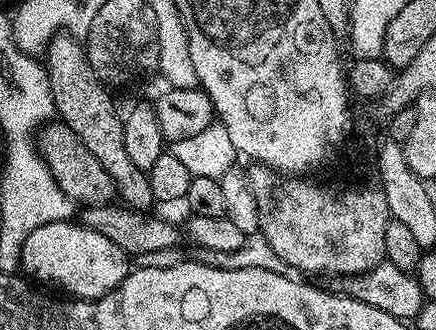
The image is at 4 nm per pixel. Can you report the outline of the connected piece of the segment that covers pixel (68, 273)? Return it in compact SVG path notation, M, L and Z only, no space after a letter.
M73 220L51 222L31 230L27 242L23 242L19 264L26 277L54 284L65 291L62 293L66 297L78 300L98 300L118 288L131 271L130 257L111 238L103 238L103 234Z

